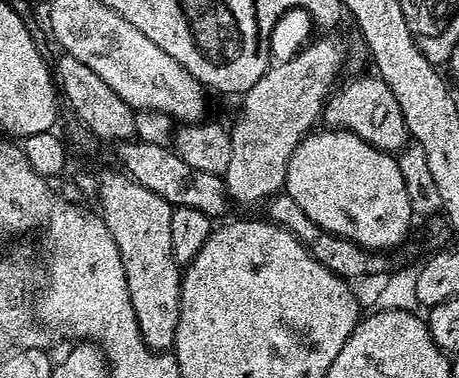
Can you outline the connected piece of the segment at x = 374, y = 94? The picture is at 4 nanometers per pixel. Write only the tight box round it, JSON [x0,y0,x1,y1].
[321,76,409,151]

